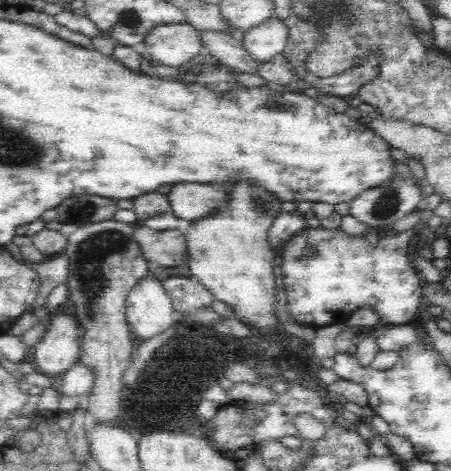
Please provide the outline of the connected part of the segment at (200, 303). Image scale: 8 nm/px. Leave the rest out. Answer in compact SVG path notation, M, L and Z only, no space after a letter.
M168 277L162 281L174 310L178 312L208 307L215 300L212 293L194 277Z

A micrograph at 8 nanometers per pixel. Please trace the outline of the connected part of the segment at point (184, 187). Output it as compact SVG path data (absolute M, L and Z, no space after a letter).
M178 182L167 192L171 213L176 219L194 221L224 207L226 194L220 186L200 182Z

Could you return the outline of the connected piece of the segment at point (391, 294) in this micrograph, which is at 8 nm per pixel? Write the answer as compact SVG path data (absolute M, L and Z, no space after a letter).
M308 226L295 234L281 248L286 304L291 316L306 326L324 327L344 323L355 310L371 306L380 317L382 326L413 323L423 288L406 251L413 234L413 227L401 232L393 228L368 228L364 233L351 235L338 227L326 229L322 226L317 228Z

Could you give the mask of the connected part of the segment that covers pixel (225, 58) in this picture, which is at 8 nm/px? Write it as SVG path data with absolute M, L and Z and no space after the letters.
M242 31L238 37L218 32L205 32L200 37L203 49L234 72L258 75L262 62L254 60L243 47Z

